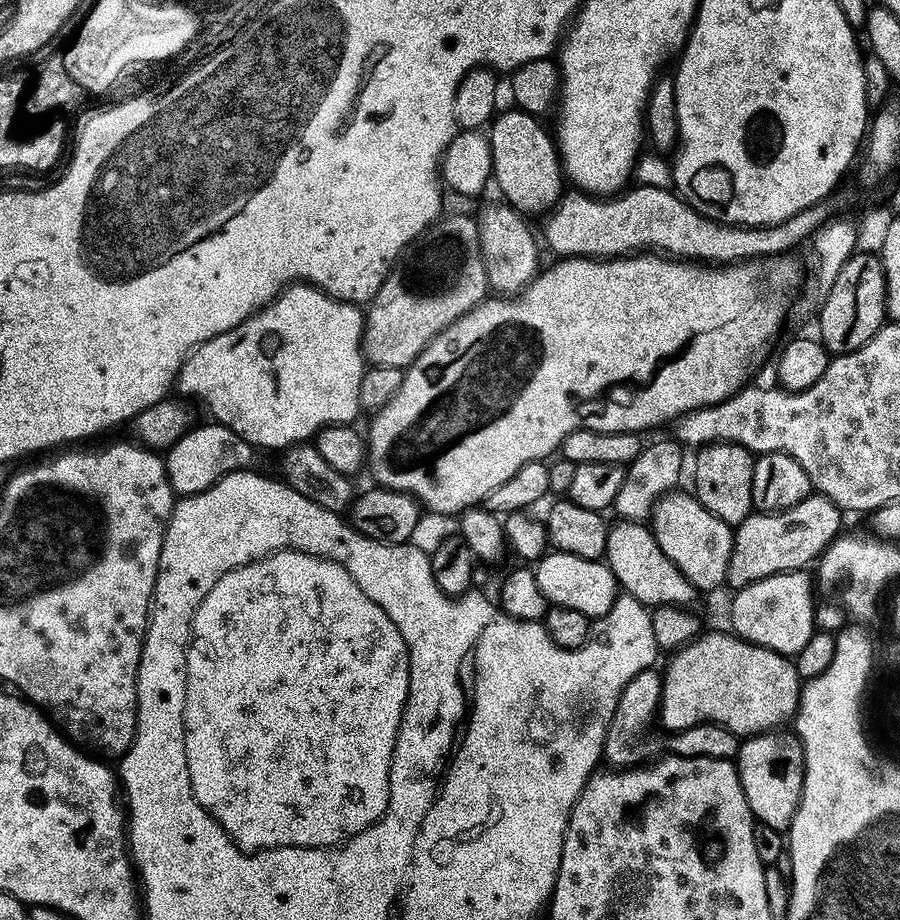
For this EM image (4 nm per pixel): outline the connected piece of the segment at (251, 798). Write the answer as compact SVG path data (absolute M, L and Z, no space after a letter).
M285 548L283 552L272 552L261 560L252 560L249 564L244 564L240 568L230 570L210 586L210 594L202 598L198 610L192 619L192 636L188 640L188 657L186 658L186 702L184 703L184 745L186 746L186 766L190 774L190 786L192 787L192 797L208 811L224 828L224 833L237 844L241 850L251 854L257 850L267 850L269 848L330 848L333 849L344 843L346 840L357 836L362 830L366 830L370 825L379 820L382 813L388 809L388 779L390 778L390 766L392 765L392 755L394 746L398 738L400 723L404 717L404 707L408 697L408 687L410 686L410 670L408 669L408 647L398 634L398 626L390 622L390 614L378 606L378 602L366 598L362 594L362 586L354 582L354 578L338 562L327 560L321 556L315 556L309 552L297 552L294 548Z

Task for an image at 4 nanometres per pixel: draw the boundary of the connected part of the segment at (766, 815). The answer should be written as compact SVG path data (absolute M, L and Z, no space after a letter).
M788 730L759 732L757 736L747 737L734 757L740 785L753 817L781 833L791 826L804 789L804 748L799 736L784 731Z

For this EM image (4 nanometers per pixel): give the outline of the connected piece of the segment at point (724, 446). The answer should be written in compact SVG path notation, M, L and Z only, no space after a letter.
M713 442L705 444L695 453L696 488L694 495L697 500L710 510L722 522L738 525L751 516L754 509L752 507L752 483L754 482L754 456L747 448L741 444L730 444L727 442Z

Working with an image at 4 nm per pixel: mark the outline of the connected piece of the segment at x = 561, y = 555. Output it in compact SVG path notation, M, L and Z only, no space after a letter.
M552 550L540 556L534 571L536 583L542 594L546 594L549 605L570 606L570 610L582 610L589 618L599 618L617 603L618 585L603 559L587 560L578 558L578 554Z

